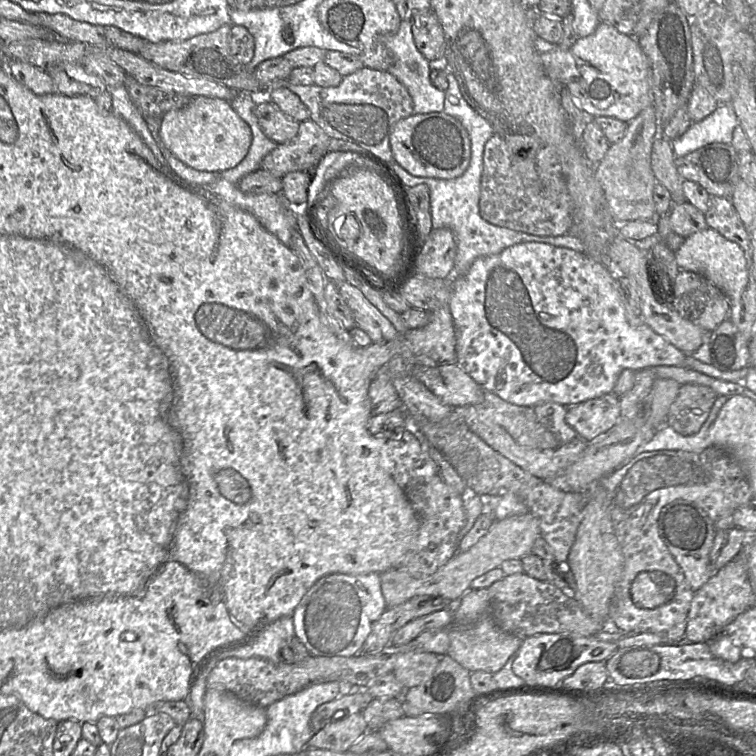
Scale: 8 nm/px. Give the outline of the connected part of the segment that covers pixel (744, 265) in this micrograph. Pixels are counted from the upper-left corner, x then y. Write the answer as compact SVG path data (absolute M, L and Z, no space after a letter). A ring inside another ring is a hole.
M707 228L685 238L675 251L681 269L702 274L720 288L729 299L739 299L746 288L750 275L750 262L744 250L735 242L726 239L716 230Z

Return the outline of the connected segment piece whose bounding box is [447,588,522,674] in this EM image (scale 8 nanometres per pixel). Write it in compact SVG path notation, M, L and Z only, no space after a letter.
M488 588L468 590L461 597L461 604L454 612L450 628L450 646L447 655L469 672L485 671L495 674L513 654L517 653L522 639L501 630L490 611Z

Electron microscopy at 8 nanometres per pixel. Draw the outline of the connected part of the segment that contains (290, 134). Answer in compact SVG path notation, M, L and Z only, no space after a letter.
M266 99L256 104L254 114L262 132L277 144L291 141L298 133L300 122Z

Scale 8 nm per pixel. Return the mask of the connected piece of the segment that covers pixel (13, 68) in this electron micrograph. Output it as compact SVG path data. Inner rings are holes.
M5 61L11 76L36 95L56 93L56 87L48 72L26 62Z

